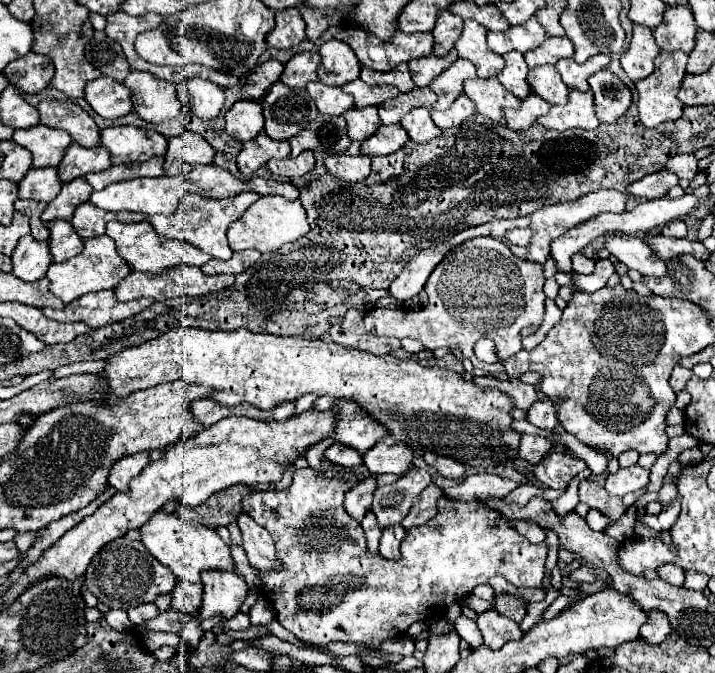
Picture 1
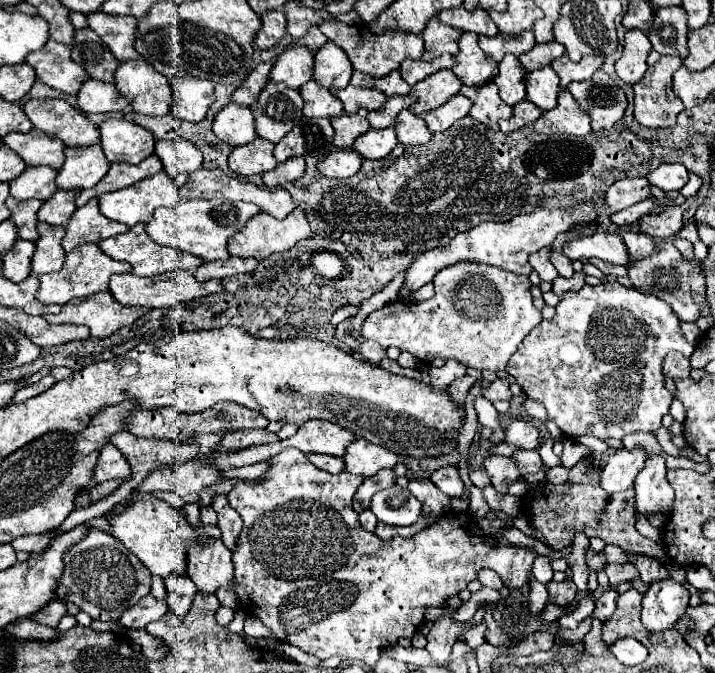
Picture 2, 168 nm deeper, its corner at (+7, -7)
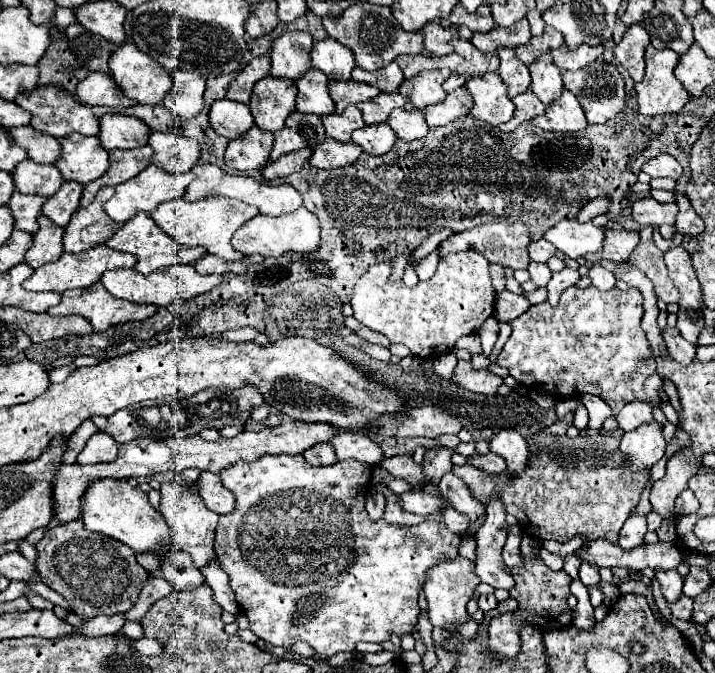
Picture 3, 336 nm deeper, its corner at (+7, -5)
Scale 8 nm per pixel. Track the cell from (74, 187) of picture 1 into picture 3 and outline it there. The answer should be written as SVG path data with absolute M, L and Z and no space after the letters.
M65 181L61 189L43 203L43 215L59 227L67 227L71 215L79 209L83 185L77 181Z

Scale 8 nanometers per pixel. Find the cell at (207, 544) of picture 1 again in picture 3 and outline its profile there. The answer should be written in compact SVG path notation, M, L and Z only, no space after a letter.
M95 479L81 497L81 511L81 521L87 531L109 535L129 545L135 553L151 553L169 543L169 529L163 515L149 505L147 493L131 487L125 479Z

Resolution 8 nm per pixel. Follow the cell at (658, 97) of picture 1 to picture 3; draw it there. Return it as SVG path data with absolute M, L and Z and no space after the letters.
M647 45L645 49L647 71L643 81L635 83L639 113L643 115L677 113L691 99L685 85L677 81L673 75L677 61L679 55L673 49L655 49L653 45Z

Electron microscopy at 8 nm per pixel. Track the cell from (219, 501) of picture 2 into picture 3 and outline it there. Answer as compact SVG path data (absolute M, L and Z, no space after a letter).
M209 471L201 473L199 479L195 481L195 487L199 489L199 495L201 495L207 509L211 509L219 515L231 513L235 499L233 499L231 491L223 487L219 473L209 473Z

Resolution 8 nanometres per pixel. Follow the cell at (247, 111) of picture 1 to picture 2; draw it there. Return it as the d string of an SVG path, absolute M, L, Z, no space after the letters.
M229 103L215 115L213 133L231 147L247 145L257 137L253 127L253 113L247 107Z

